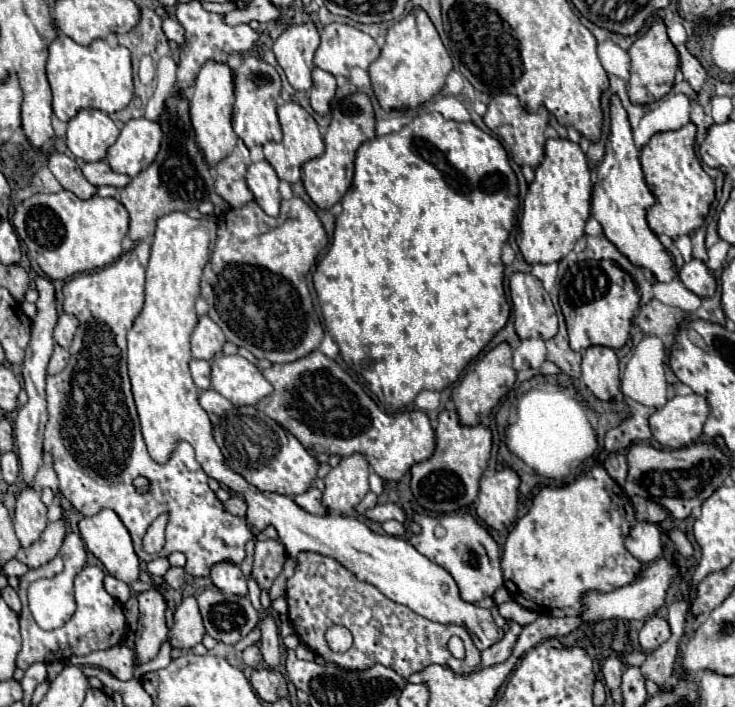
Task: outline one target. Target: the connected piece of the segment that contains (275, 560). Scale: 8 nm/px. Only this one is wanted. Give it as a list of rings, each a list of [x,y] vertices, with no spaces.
[[[266,539],[256,543],[252,579],[260,589],[270,591],[276,577],[282,573],[282,567],[288,559],[288,551],[280,539]]]

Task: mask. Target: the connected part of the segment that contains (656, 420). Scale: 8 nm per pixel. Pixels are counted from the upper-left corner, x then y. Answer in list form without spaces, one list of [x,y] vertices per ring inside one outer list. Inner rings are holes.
[[[676,395],[662,409],[656,409],[650,417],[652,437],[664,449],[680,449],[692,445],[702,435],[702,425],[708,417],[708,403],[704,397]]]

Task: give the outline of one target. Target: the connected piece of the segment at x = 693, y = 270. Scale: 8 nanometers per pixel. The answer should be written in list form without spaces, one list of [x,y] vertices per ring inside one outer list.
[[[692,259],[684,263],[678,275],[680,275],[680,281],[698,297],[710,297],[716,291],[716,281],[708,271],[706,263],[700,259]]]

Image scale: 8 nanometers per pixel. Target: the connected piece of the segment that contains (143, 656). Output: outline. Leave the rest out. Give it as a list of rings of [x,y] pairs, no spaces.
[[[156,589],[138,595],[138,601],[140,601],[140,619],[134,639],[136,645],[134,653],[136,653],[136,665],[142,665],[158,655],[162,643],[168,639],[168,627],[164,617],[166,601]]]

